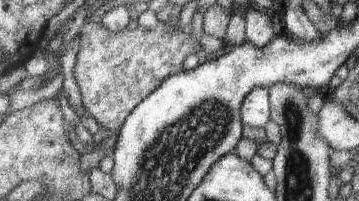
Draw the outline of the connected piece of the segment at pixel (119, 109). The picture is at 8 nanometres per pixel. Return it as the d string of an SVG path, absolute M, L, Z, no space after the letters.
M178 17L169 22L160 22L159 26L153 30L147 30L139 25L134 30L125 28L117 33L111 32L102 23L94 24L88 21L83 26L79 40L80 51L74 66L74 76L82 94L84 108L89 110L88 115L95 119L101 128L119 132L128 117L150 95L153 95L153 92L156 92L157 88L165 83L165 80L184 72L183 62L187 60L187 56L197 55L202 50L199 40L191 34L188 27L177 30L177 24L179 24Z

